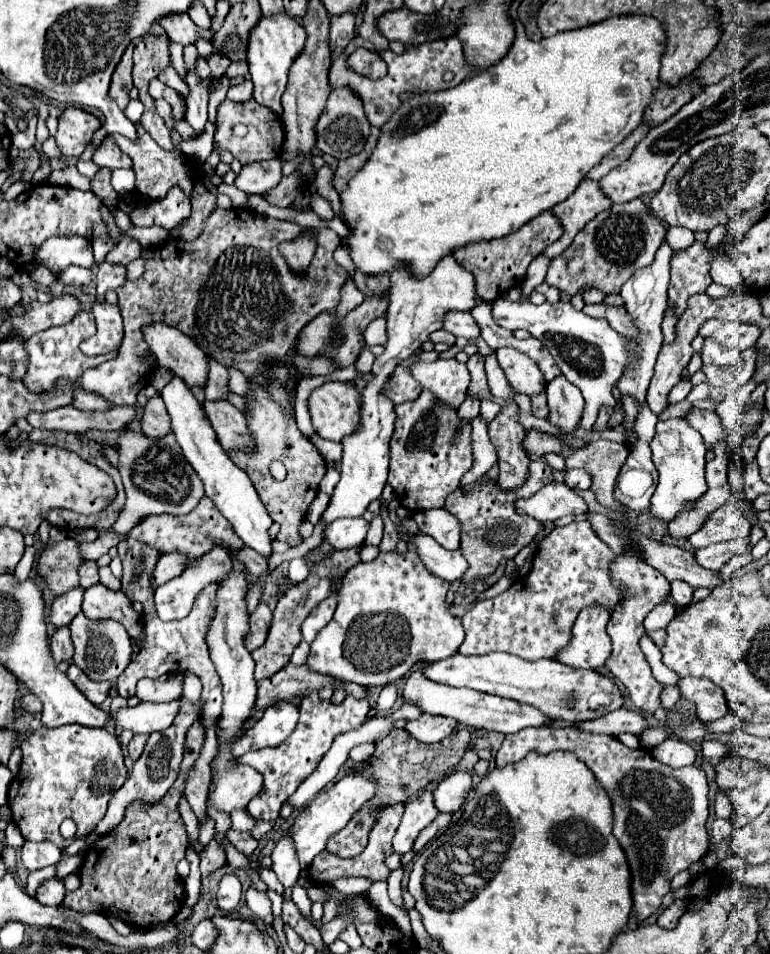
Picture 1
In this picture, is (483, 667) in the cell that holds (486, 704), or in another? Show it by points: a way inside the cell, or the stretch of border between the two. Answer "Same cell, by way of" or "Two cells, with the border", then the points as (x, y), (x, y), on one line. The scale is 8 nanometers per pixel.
Two cells, with the border (430, 679), (436, 683), (452, 687), (466, 687), (485, 694), (513, 699), (518, 703), (533, 705), (541, 711)

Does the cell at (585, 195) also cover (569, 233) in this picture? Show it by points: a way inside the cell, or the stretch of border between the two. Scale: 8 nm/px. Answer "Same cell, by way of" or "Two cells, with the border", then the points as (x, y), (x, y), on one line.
Same cell, by way of (577, 213)

